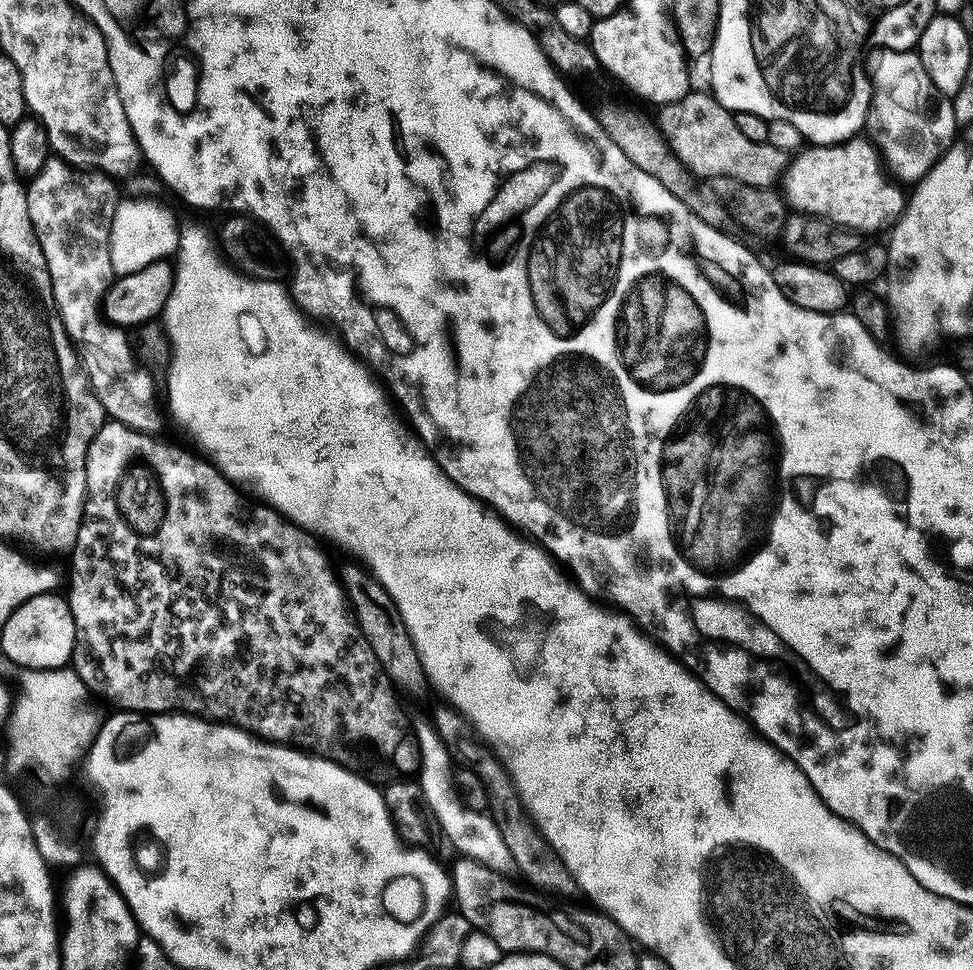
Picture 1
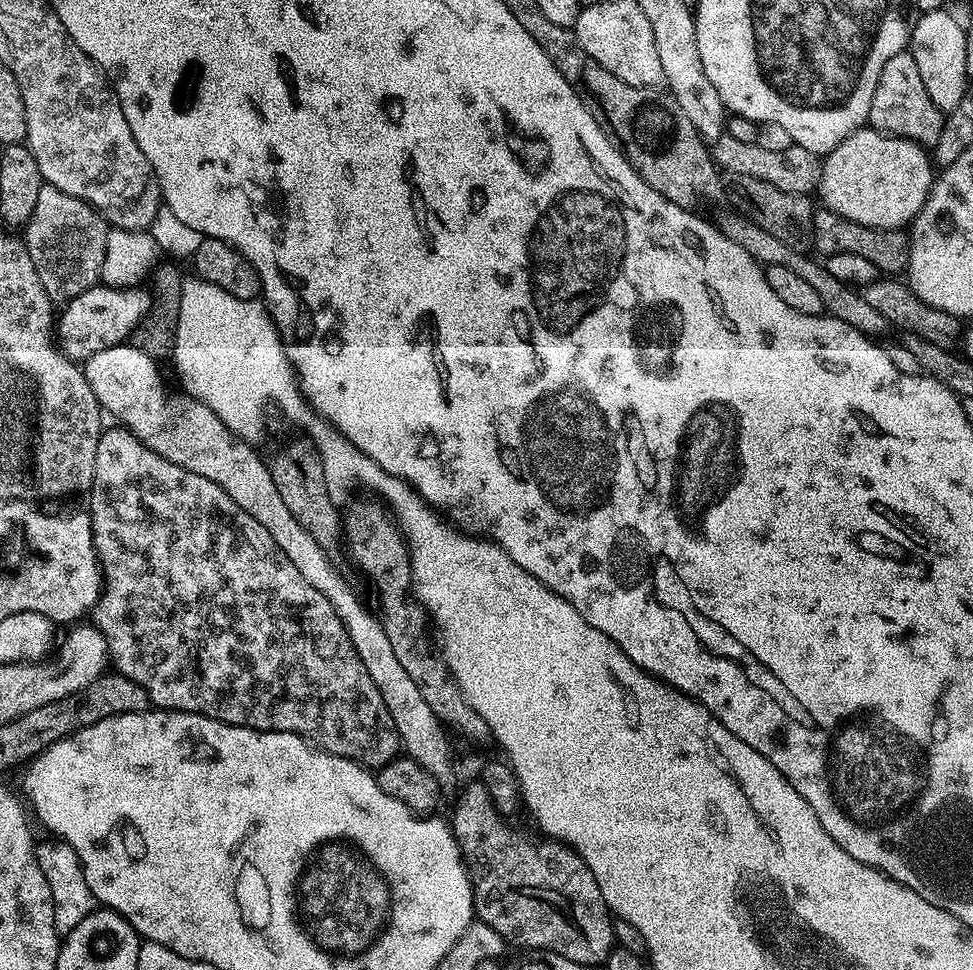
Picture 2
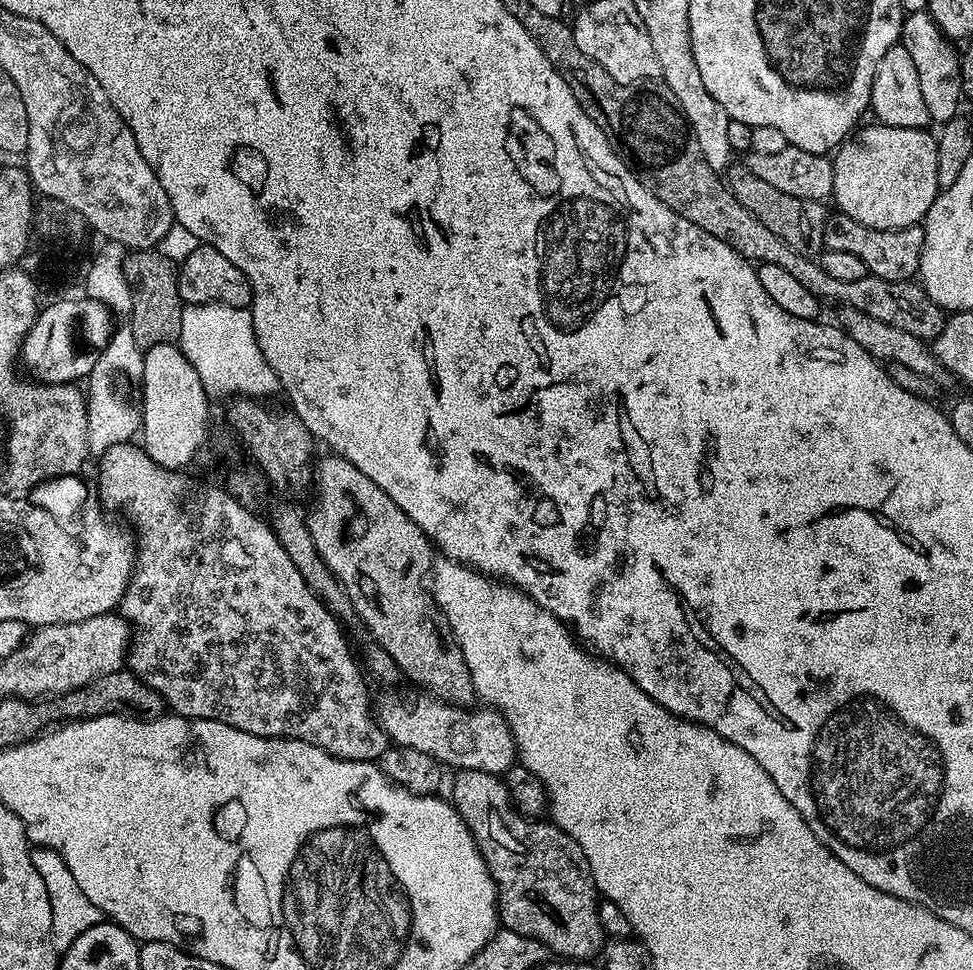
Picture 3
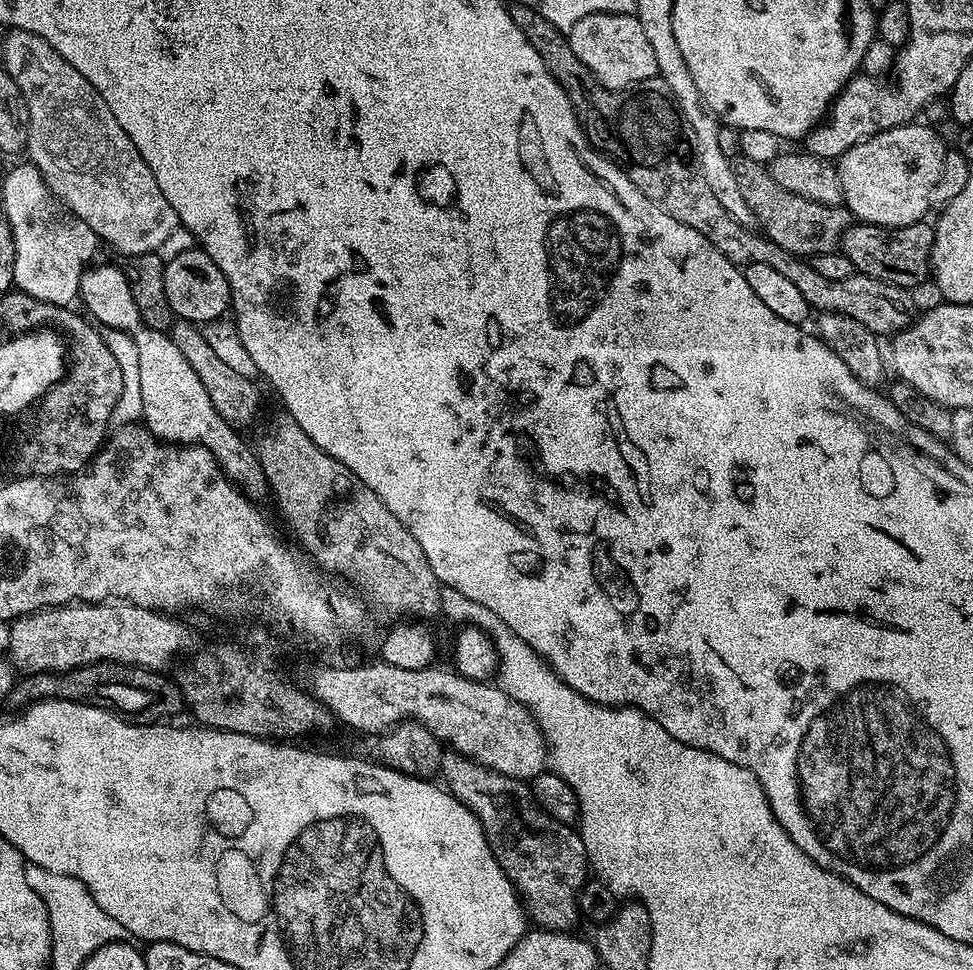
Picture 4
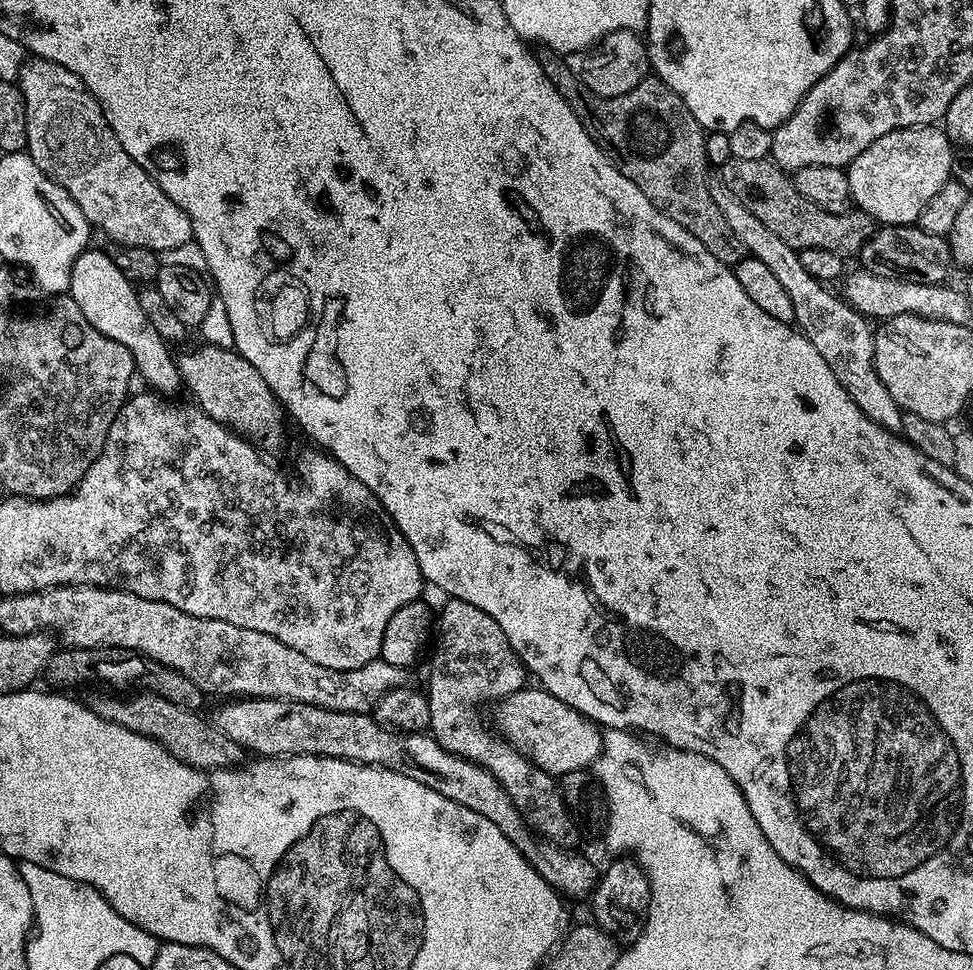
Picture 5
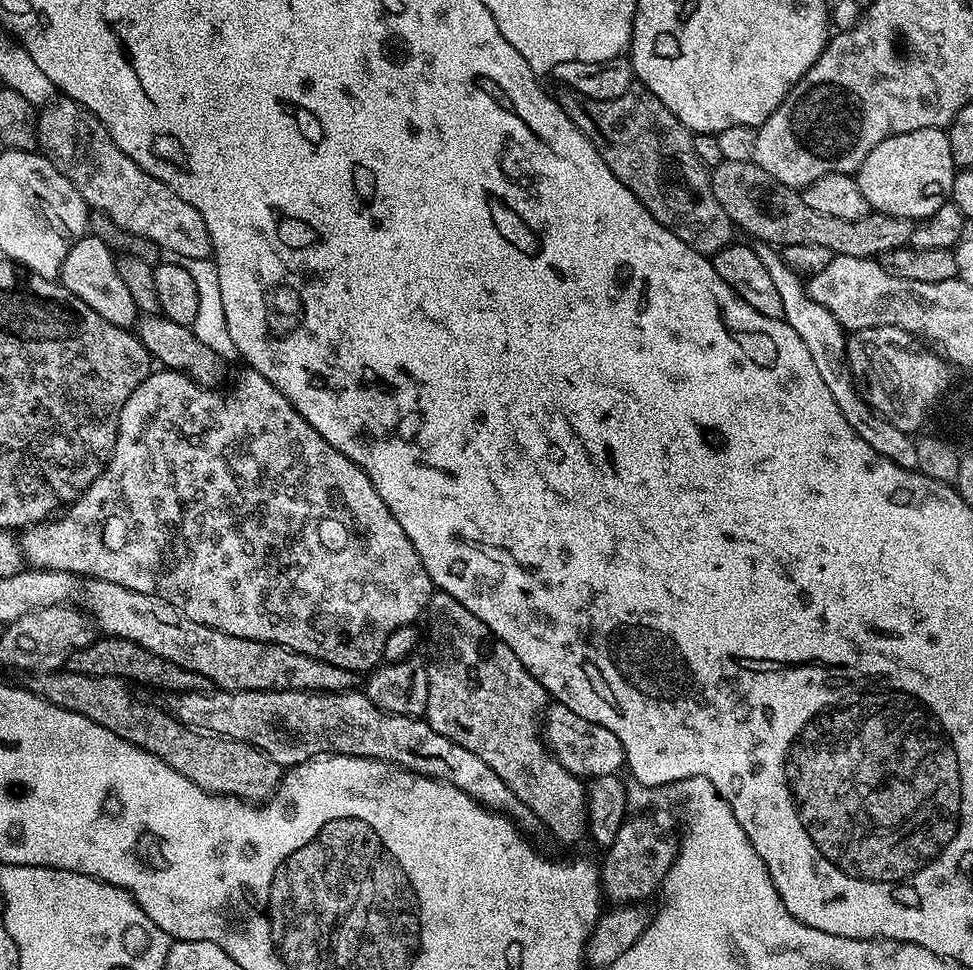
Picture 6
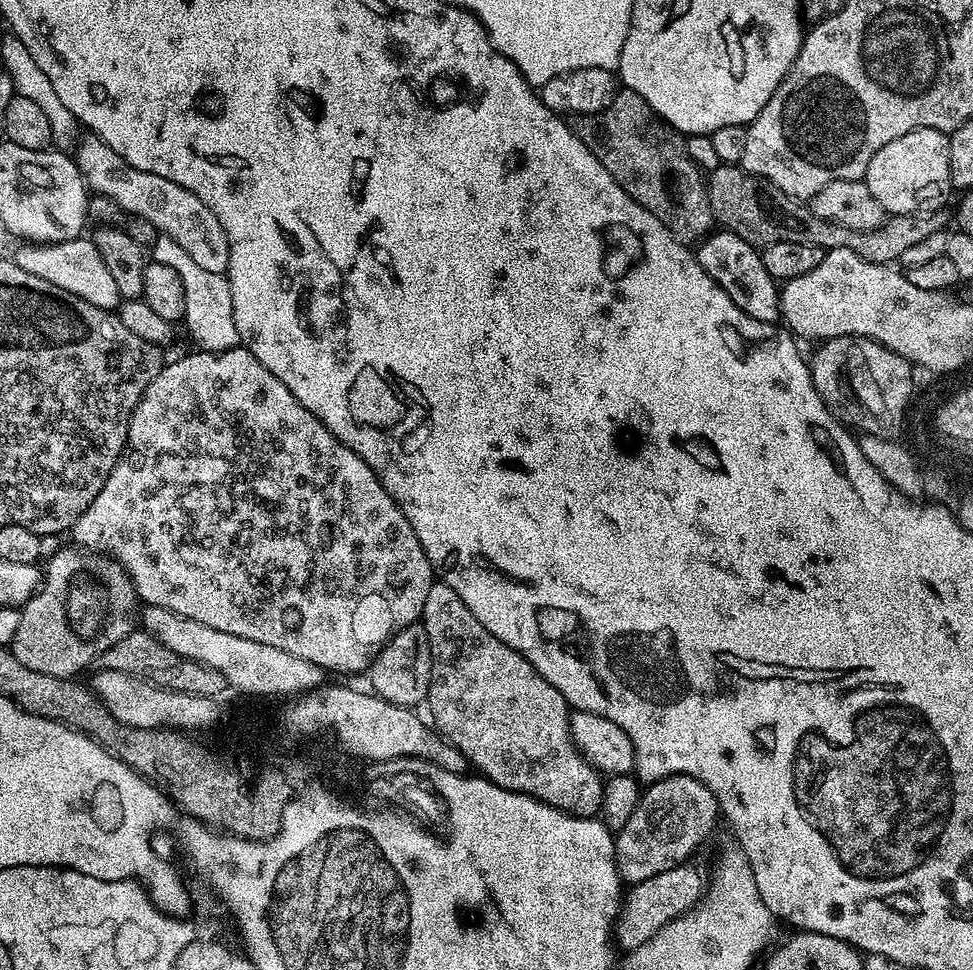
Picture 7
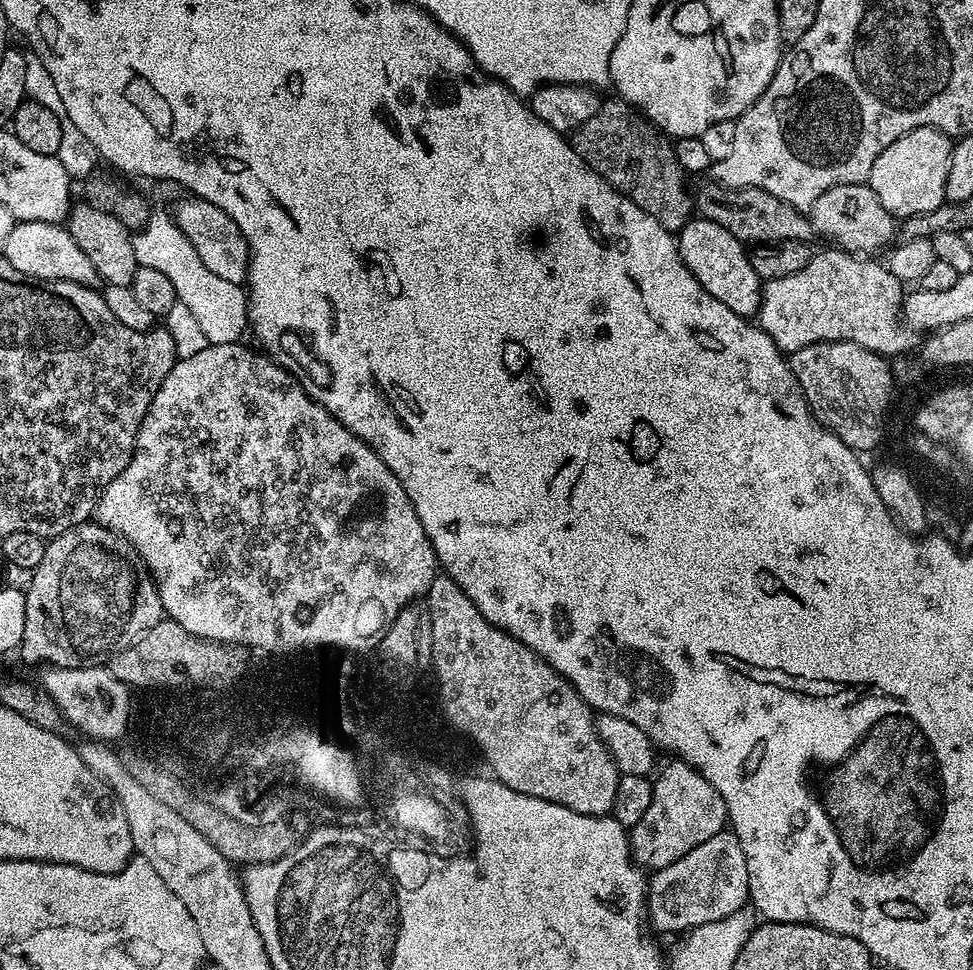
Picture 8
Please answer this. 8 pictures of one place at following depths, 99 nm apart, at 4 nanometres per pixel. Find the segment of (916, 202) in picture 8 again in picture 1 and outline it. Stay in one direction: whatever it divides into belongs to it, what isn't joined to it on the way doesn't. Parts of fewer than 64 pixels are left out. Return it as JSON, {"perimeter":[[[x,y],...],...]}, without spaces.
{"perimeter":[[[853,138],[842,144],[805,147],[791,161],[782,180],[783,195],[797,213],[820,216],[832,224],[842,225],[843,228],[854,228],[861,234],[876,232],[879,228],[891,229],[892,225],[899,220],[906,207],[905,193],[900,193],[899,187],[901,188],[901,185],[895,179],[890,178],[886,171],[882,157],[876,151],[876,145],[867,138]]]}

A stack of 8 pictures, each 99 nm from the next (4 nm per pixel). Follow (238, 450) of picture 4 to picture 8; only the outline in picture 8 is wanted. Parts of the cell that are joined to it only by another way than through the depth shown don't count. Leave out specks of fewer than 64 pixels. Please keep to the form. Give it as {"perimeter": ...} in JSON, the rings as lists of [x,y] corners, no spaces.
{"perimeter":[[[29,220],[13,223],[2,256],[10,262],[10,266],[14,266],[14,270],[39,280],[69,280],[75,284],[89,286],[95,285],[98,280],[94,262],[86,258],[82,246],[78,246],[78,242],[74,242],[74,238],[68,233],[67,227],[60,224]]]}

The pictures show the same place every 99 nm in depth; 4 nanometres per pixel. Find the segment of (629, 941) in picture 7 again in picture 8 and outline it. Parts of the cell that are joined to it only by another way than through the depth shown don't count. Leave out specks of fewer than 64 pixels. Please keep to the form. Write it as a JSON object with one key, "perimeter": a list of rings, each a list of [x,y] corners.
{"perimeter":[[[725,830],[702,842],[702,846],[694,846],[690,854],[682,854],[678,862],[665,868],[657,868],[651,873],[646,884],[646,920],[653,929],[656,927],[660,932],[683,934],[706,922],[718,922],[730,914],[741,911],[749,900],[748,867],[742,842],[738,842],[735,832]]]}

